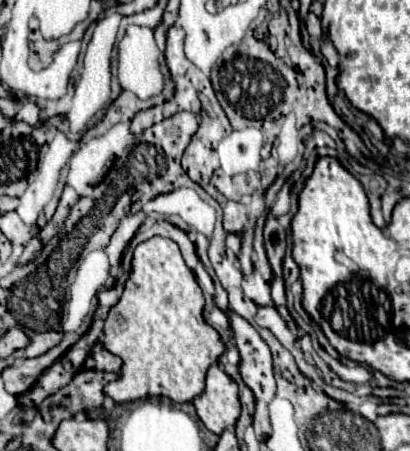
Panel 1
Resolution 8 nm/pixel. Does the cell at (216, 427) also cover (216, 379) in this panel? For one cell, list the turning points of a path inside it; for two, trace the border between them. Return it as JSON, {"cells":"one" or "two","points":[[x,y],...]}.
{"cells":"one","points":[[217,403]]}

